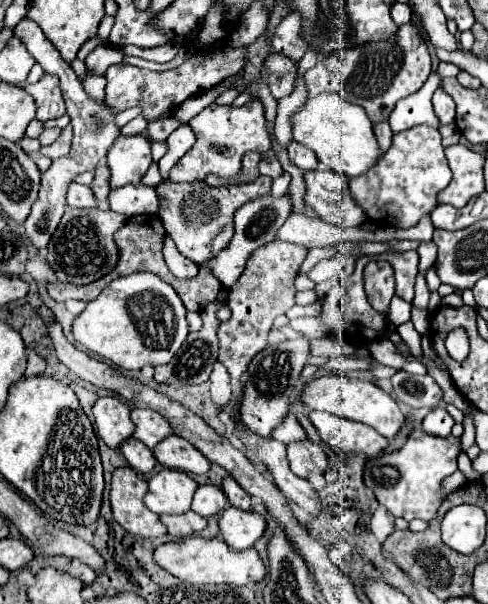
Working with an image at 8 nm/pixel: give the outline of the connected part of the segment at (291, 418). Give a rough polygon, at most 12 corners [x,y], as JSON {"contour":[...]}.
{"contour":[[287,415],[271,437],[289,445],[307,439],[295,415]]}

